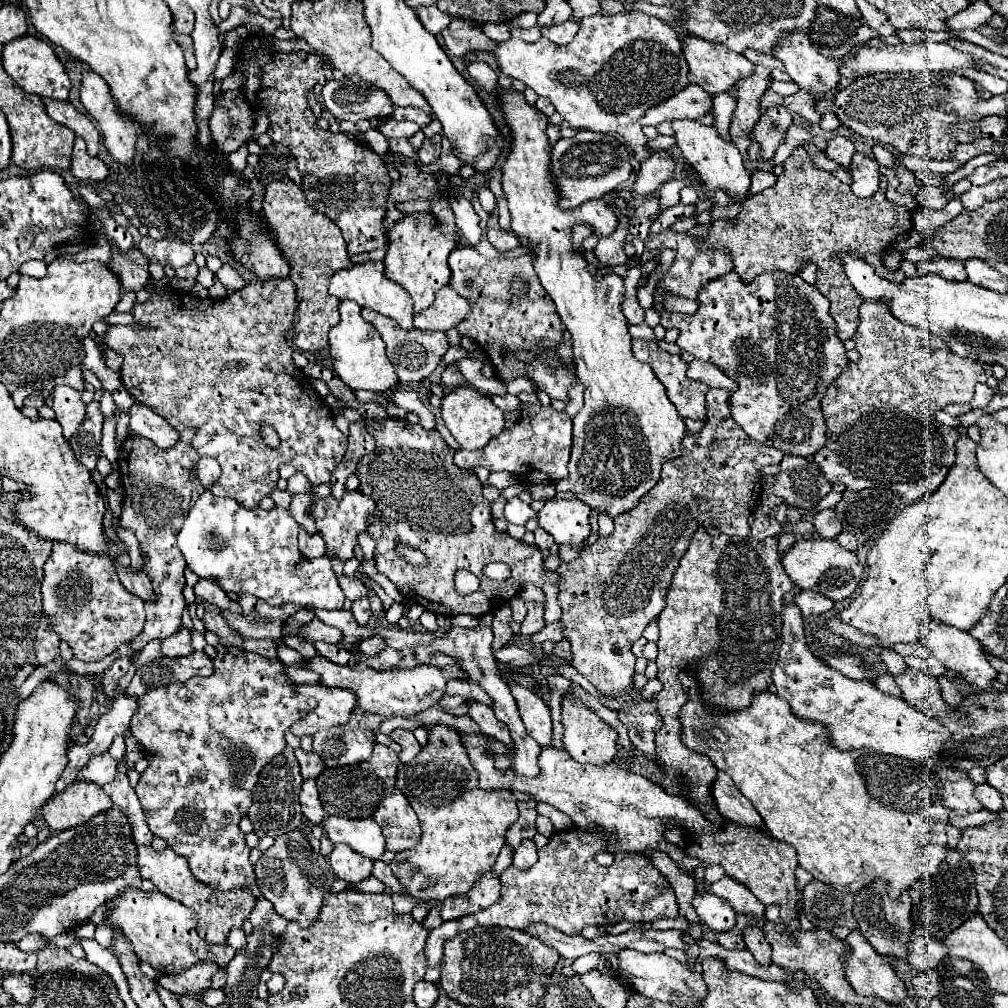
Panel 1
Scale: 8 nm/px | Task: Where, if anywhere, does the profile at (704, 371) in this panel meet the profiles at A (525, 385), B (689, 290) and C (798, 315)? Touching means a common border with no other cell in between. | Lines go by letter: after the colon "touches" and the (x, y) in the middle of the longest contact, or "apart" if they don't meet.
A: apart
B: apart
C: touches (722, 371)

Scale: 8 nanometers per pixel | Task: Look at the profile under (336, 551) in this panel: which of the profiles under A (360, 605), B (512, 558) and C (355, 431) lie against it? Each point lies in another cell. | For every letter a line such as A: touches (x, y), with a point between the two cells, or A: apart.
A: apart
B: touches (372, 498)
C: touches (338, 499)

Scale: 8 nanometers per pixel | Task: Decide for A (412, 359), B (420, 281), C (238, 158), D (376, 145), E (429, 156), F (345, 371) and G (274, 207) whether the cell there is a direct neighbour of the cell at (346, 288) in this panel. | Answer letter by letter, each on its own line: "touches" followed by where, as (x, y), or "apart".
A: touches (390, 318)
B: touches (400, 286)
C: apart
D: apart
E: apart
F: touches (354, 302)
G: touches (330, 279)

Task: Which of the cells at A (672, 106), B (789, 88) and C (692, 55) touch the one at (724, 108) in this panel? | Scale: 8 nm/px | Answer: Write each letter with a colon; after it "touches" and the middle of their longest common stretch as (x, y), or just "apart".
A: touches (713, 103)
B: apart
C: touches (721, 92)

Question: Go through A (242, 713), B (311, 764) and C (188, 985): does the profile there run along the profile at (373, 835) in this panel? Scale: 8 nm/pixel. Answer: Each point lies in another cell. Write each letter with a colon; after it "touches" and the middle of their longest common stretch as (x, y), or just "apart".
A: apart
B: apart
C: apart

